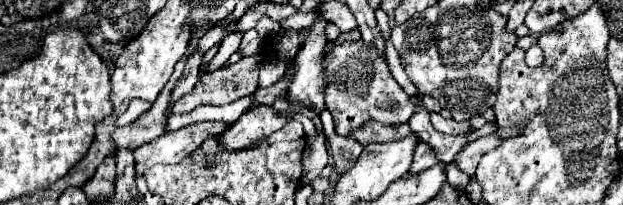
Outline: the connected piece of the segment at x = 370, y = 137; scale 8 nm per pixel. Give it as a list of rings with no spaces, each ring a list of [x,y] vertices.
[[[367,121],[361,129],[353,131],[349,137],[355,137],[361,145],[371,145],[371,143],[383,143],[383,141],[399,141],[405,135],[413,135],[413,131],[407,125],[387,127],[377,121]]]

